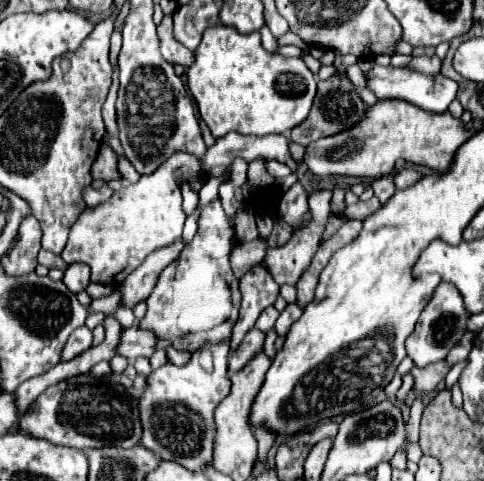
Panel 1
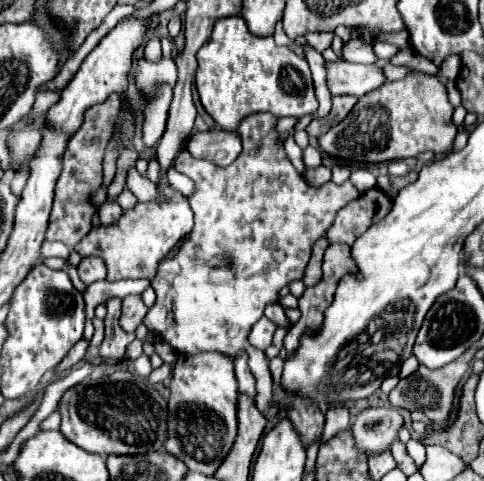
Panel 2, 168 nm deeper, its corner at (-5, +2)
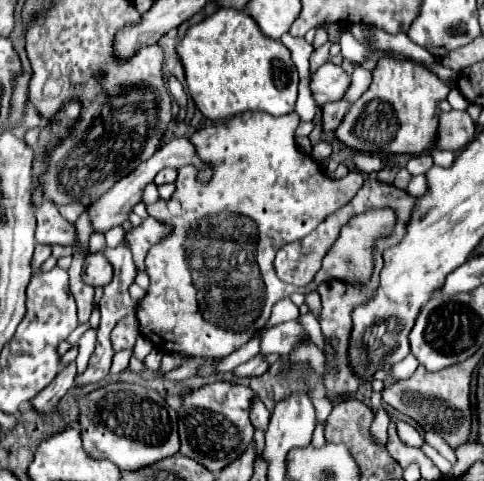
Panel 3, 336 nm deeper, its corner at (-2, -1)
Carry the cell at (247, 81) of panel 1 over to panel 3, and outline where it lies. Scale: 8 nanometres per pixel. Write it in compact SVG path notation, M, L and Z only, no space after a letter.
M233 8L217 10L213 16L189 28L185 38L177 44L177 52L181 56L181 62L187 74L187 88L195 100L195 106L201 110L205 118L213 122L233 118L247 110L261 110L273 116L285 116L295 110L299 76L289 56L289 50L279 40L273 40L261 34L255 20L247 16L245 12L233 10Z

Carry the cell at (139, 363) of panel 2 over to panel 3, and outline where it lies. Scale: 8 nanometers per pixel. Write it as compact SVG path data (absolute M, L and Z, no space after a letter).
M139 336L139 338L137 338L137 342L135 342L135 348L133 348L135 358L137 358L137 360L143 360L151 350L153 350L151 340L149 340L149 338L145 338L145 336Z

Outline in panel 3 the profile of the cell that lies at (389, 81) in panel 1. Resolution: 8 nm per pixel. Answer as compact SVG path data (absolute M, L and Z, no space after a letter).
M325 62L311 76L311 92L317 106L341 100L351 86L351 76L337 64Z

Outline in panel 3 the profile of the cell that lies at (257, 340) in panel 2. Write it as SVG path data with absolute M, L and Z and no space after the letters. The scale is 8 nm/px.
M283 322L277 326L265 326L257 330L257 336L261 340L261 354L279 354L289 356L289 352L307 338L307 332L301 328L299 322Z

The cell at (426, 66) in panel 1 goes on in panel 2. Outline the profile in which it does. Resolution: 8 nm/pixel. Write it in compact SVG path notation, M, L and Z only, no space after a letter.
M384 63L382 69L384 69L384 75L386 75L388 81L398 81L408 73L406 67L396 67L396 65L390 65L390 63Z

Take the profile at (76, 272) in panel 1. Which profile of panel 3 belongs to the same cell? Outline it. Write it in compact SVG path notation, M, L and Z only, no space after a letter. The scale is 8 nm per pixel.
M101 252L89 254L83 266L83 282L89 286L105 286L113 278L113 268Z

